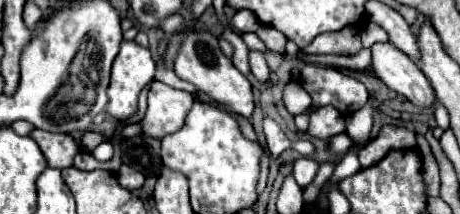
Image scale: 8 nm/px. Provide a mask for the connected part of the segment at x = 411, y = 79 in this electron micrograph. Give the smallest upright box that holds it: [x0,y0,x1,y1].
[371,43,435,107]

